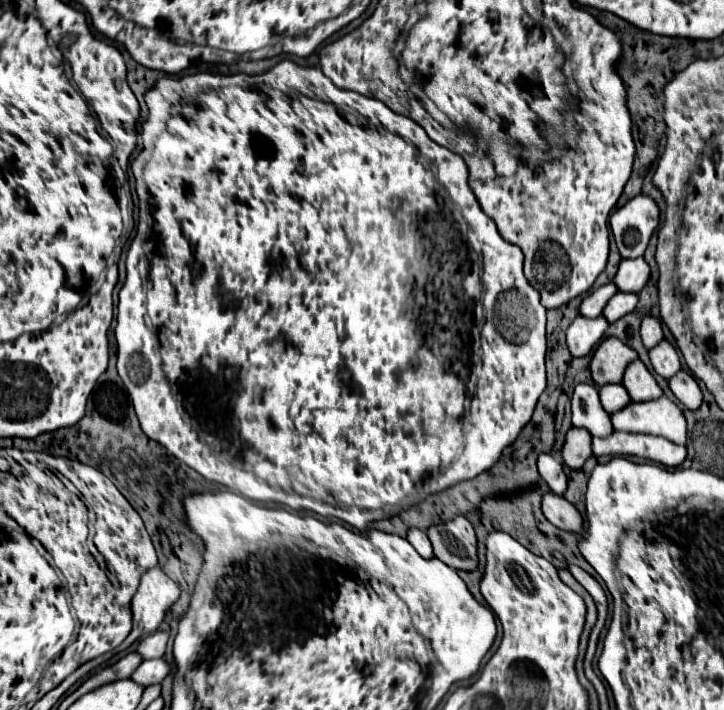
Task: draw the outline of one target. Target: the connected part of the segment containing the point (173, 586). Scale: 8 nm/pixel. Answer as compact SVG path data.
M153 567L145 571L141 577L139 591L133 597L133 631L121 643L121 651L125 651L131 643L157 631L159 623L165 617L165 611L179 599L179 587L173 579L169 579L161 567Z

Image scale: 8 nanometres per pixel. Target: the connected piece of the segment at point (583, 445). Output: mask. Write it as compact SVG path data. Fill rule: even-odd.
M571 427L565 435L565 445L561 447L561 459L571 469L581 469L583 463L591 457L591 435L589 431Z

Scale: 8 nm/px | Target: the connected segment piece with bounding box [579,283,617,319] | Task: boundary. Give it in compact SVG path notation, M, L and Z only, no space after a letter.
M613 283L595 289L591 295L587 295L587 297L581 301L581 305L579 305L579 315L581 315L581 317L587 317L587 319L599 317L601 311L603 311L603 307L605 307L605 303L607 303L609 297L615 295L615 293L617 293L617 289L613 287Z

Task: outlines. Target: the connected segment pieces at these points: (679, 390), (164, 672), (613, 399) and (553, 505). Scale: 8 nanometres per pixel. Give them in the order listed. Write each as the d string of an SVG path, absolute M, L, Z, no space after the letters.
M679 371L677 375L673 375L669 379L669 389L673 391L673 395L691 411L695 411L699 405L701 405L701 389L697 385L697 381L685 373L685 371Z
M149 659L143 661L131 675L131 679L143 687L153 685L153 683L161 683L167 675L169 675L171 667L167 665L165 659Z
M613 383L599 387L599 399L601 399L601 405L603 405L603 409L605 409L607 413L615 413L615 411L619 411L619 409L623 409L625 405L631 403L625 387L613 385Z
M553 493L543 495L541 511L543 511L545 519L561 531L569 531L569 533L581 533L583 531L583 517L563 497L557 497Z

